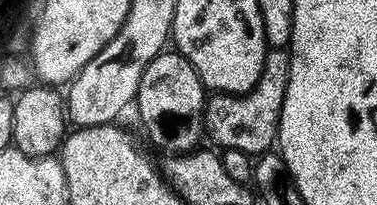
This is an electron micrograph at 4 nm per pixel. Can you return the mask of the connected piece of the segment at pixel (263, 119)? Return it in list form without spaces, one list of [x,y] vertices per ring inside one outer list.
[[[267,49],[258,66],[258,72],[249,86],[229,90],[226,86],[207,89],[200,99],[198,134],[201,145],[210,147],[215,152],[228,148],[240,148],[245,154],[257,156],[265,150],[274,150],[278,141],[278,117],[280,104],[284,100],[284,88],[288,84],[288,60],[282,50]]]

